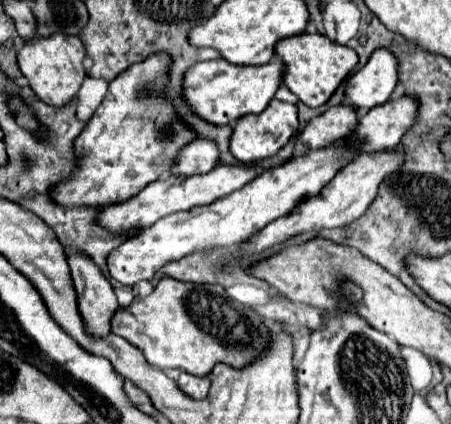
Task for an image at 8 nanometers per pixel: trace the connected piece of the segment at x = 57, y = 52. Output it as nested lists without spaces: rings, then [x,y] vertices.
[[[52,33],[52,37],[36,37],[32,41],[26,41],[20,53],[16,55],[16,61],[36,97],[48,105],[62,107],[76,95],[76,91],[82,85],[82,79],[86,77],[86,71],[82,67],[84,57],[86,49],[78,37]]]

